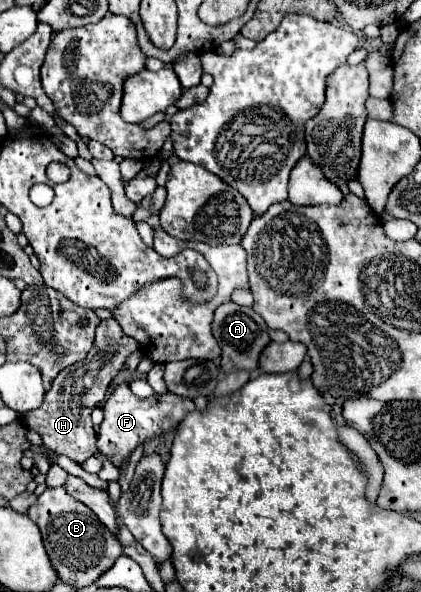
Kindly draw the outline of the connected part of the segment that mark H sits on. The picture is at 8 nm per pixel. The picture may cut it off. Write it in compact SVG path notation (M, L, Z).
M114 319L100 321L94 347L84 357L84 361L78 361L76 365L60 371L60 375L52 381L50 391L46 391L42 407L22 415L26 427L38 431L44 439L44 445L50 451L66 455L74 463L82 465L86 459L90 459L96 453L96 433L92 429L90 413L94 407L98 407L104 401L110 381L122 369L126 357L136 349L138 343L132 337L124 335L124 331Z

